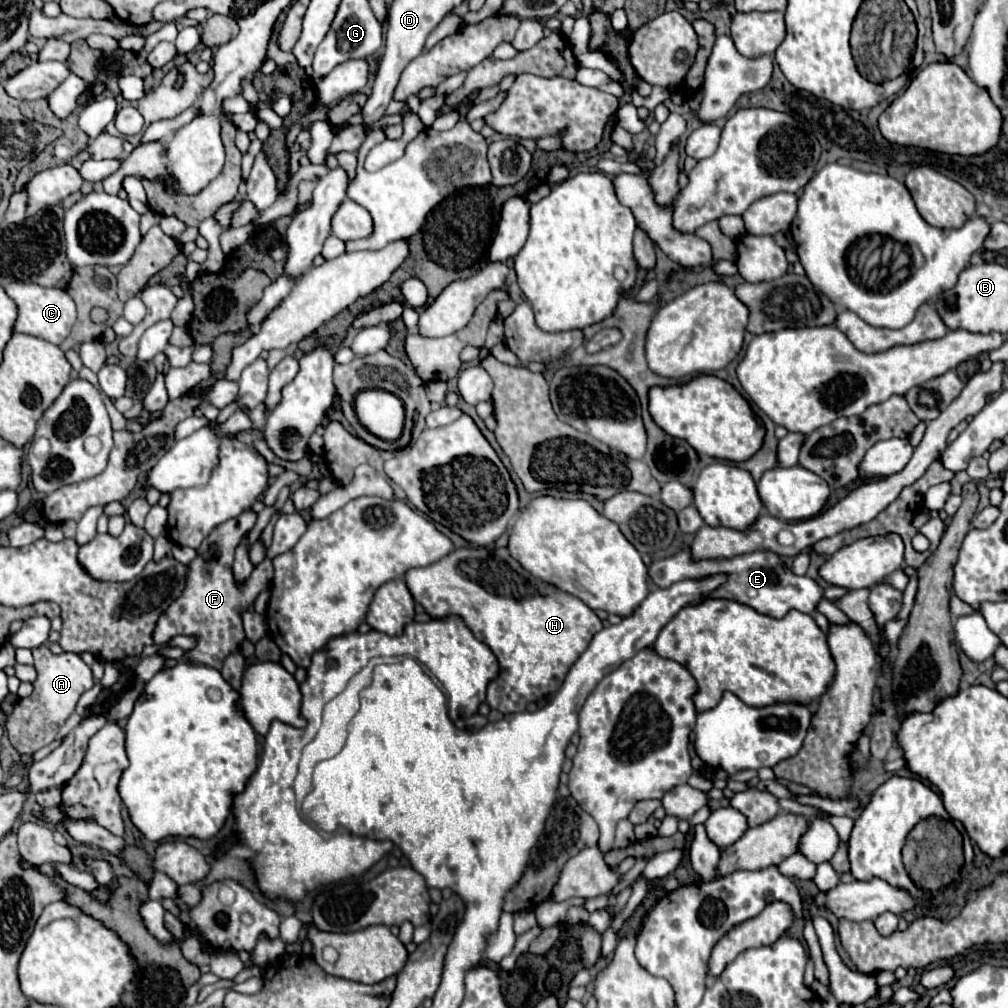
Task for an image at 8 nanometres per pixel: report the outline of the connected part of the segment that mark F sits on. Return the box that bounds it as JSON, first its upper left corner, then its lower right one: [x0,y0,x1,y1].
[155,519,273,669]

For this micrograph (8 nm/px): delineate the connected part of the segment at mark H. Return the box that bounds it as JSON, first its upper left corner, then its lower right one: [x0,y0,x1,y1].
[405,547,603,713]

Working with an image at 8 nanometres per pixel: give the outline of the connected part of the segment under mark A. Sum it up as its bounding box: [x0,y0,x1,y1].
[7,645,95,755]

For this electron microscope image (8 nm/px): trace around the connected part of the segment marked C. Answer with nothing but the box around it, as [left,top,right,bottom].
[5,281,77,345]

